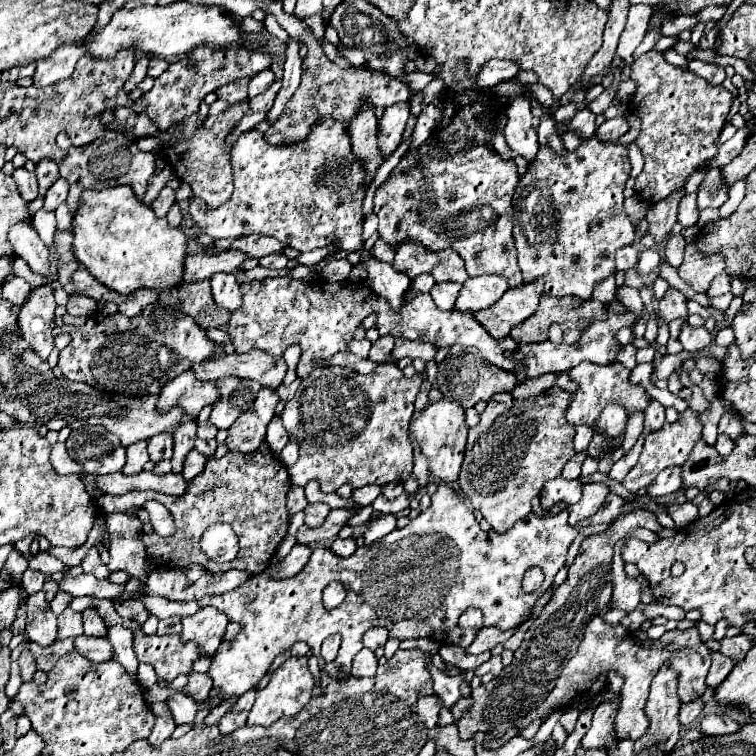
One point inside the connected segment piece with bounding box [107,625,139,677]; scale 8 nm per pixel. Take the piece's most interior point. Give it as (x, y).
(122, 639)

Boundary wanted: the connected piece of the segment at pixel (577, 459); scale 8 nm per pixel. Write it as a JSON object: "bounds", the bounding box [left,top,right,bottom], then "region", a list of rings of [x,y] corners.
{"bounds":[561,451,587,479],"region":[[[587,451],[575,453],[575,455],[569,459],[567,467],[563,467],[563,473],[561,473],[561,475],[563,475],[565,479],[577,479],[577,477],[581,475],[581,465],[583,465],[585,457],[587,457]]]}

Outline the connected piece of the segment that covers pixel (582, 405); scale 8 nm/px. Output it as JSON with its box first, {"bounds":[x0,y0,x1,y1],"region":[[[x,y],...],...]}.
{"bounds":[567,363,649,429],"region":[[[579,363],[579,367],[573,367],[569,371],[569,377],[579,383],[579,391],[575,393],[575,399],[571,401],[567,409],[567,421],[573,425],[587,425],[593,429],[595,419],[603,411],[607,403],[621,403],[627,413],[635,409],[645,409],[649,405],[649,395],[641,385],[633,385],[629,381],[629,369],[625,369],[621,363],[609,363],[609,365],[593,365],[593,363]]]}

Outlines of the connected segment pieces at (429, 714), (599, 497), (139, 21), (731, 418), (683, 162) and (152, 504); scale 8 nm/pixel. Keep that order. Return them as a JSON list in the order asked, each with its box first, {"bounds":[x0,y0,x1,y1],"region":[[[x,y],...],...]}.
[{"bounds":[417,695,443,727],"region":[[[437,695],[431,697],[421,697],[417,701],[417,713],[419,717],[425,721],[427,727],[437,727],[437,719],[439,719],[439,711],[443,707],[443,701]]]},{"bounds":[569,483,609,525],"region":[[[589,483],[583,485],[583,495],[581,499],[569,507],[569,523],[577,525],[579,521],[595,515],[599,507],[605,503],[605,497],[609,495],[609,487],[603,483]]]},{"bounds":[87,1,241,59],"region":[[[175,1],[167,7],[143,5],[135,9],[117,9],[103,31],[87,37],[87,53],[97,59],[113,59],[121,49],[135,49],[141,53],[153,53],[155,57],[181,57],[199,45],[225,47],[241,37],[239,25],[231,13],[221,7],[191,5],[187,1]]]},{"bounds":[719,413,745,441],"region":[[[725,413],[719,421],[719,433],[727,433],[733,441],[741,435],[745,435],[745,429],[741,425],[741,417],[737,413]]]},{"bounds":[629,51,733,203],"region":[[[649,51],[631,65],[631,79],[637,75],[637,91],[629,99],[629,107],[639,115],[643,131],[637,139],[637,147],[643,151],[645,167],[635,179],[635,191],[649,203],[657,203],[669,197],[675,189],[683,187],[691,173],[697,171],[697,163],[717,153],[717,137],[727,121],[727,113],[733,103],[733,95],[717,85],[709,85],[693,71],[679,69],[665,61],[663,53]]]},{"bounds":[143,501,175,537],"region":[[[147,501],[143,507],[145,507],[145,511],[149,513],[151,525],[153,525],[153,529],[155,529],[159,535],[167,537],[167,535],[173,535],[173,533],[175,533],[173,517],[171,517],[171,513],[169,513],[161,503],[157,503],[157,501]]]}]

